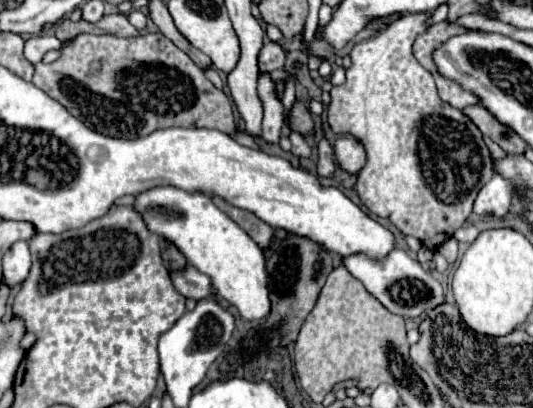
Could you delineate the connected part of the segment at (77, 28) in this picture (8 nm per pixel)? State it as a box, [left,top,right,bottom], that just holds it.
[54,18,90,42]

